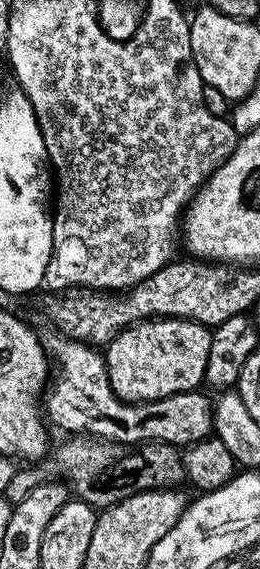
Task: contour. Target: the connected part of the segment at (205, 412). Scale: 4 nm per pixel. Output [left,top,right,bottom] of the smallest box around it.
[43,330,213,448]

